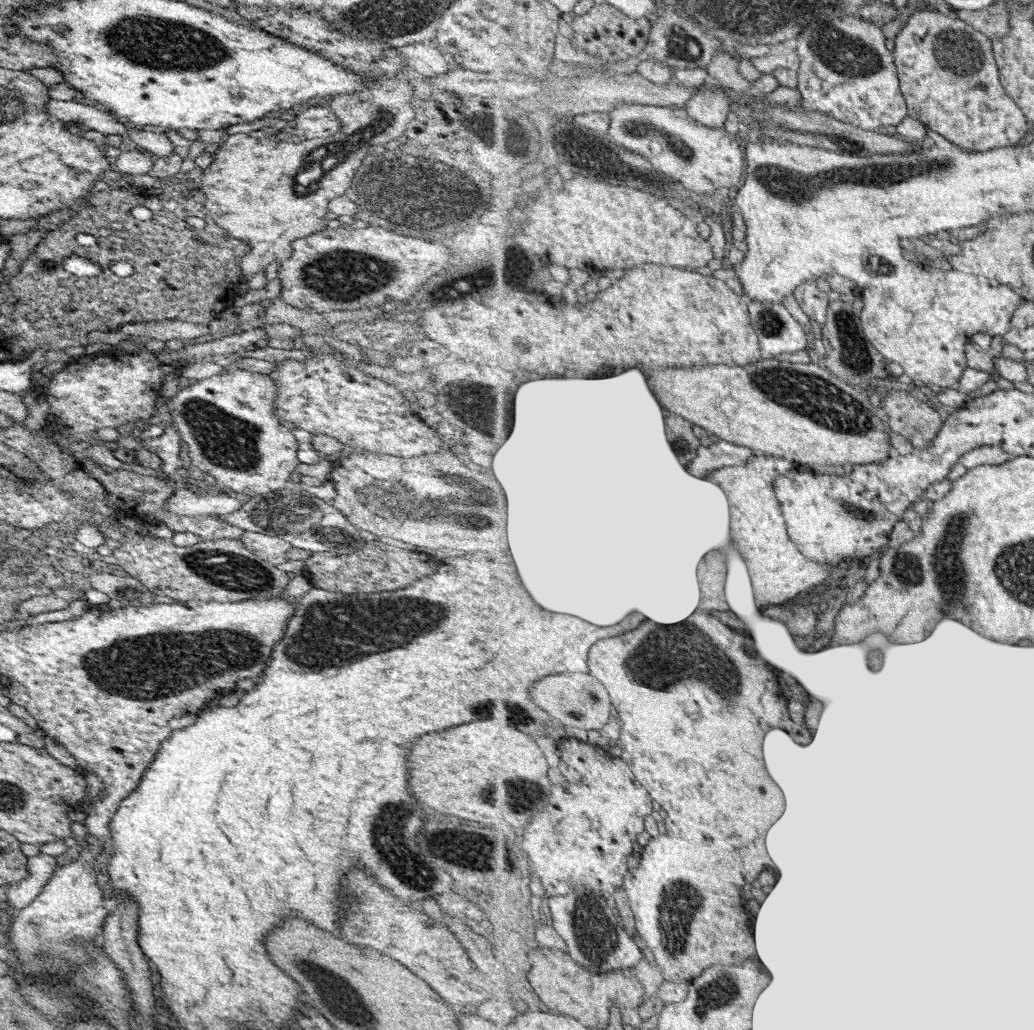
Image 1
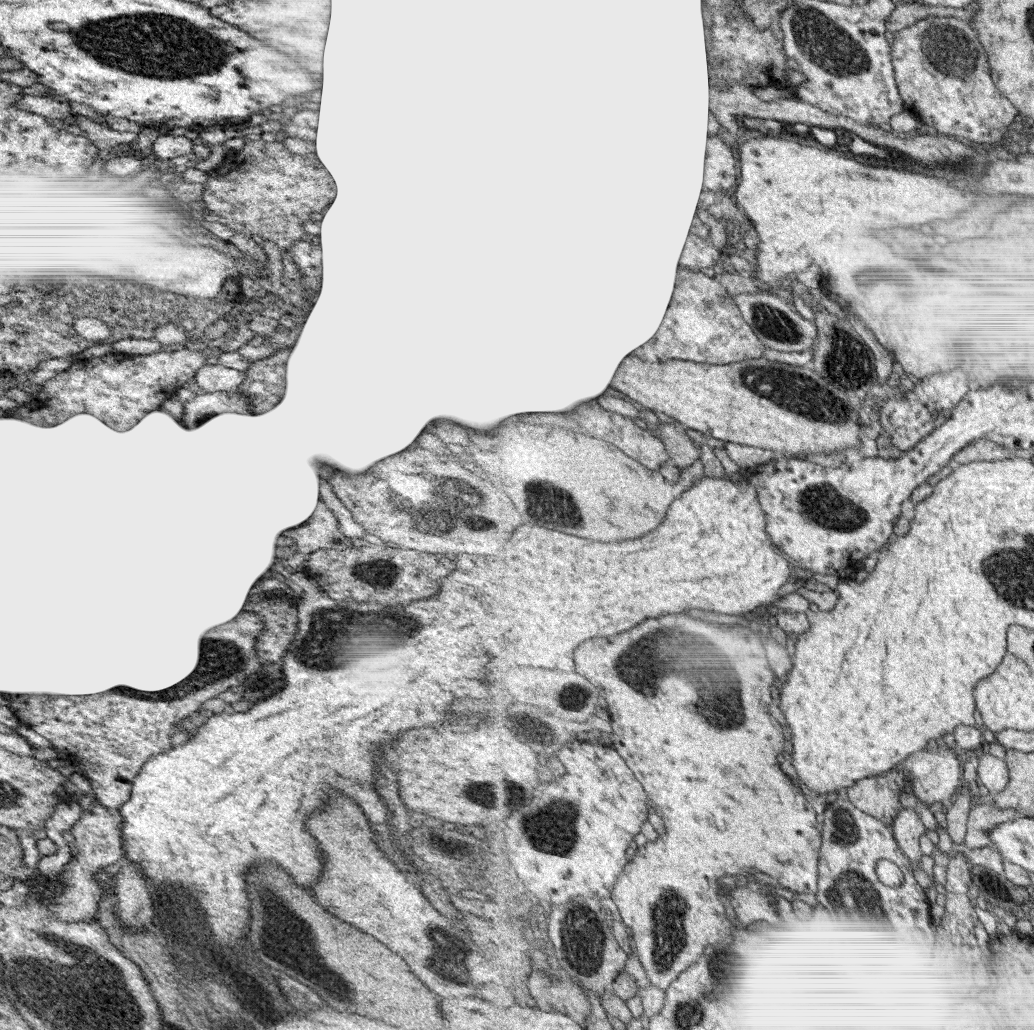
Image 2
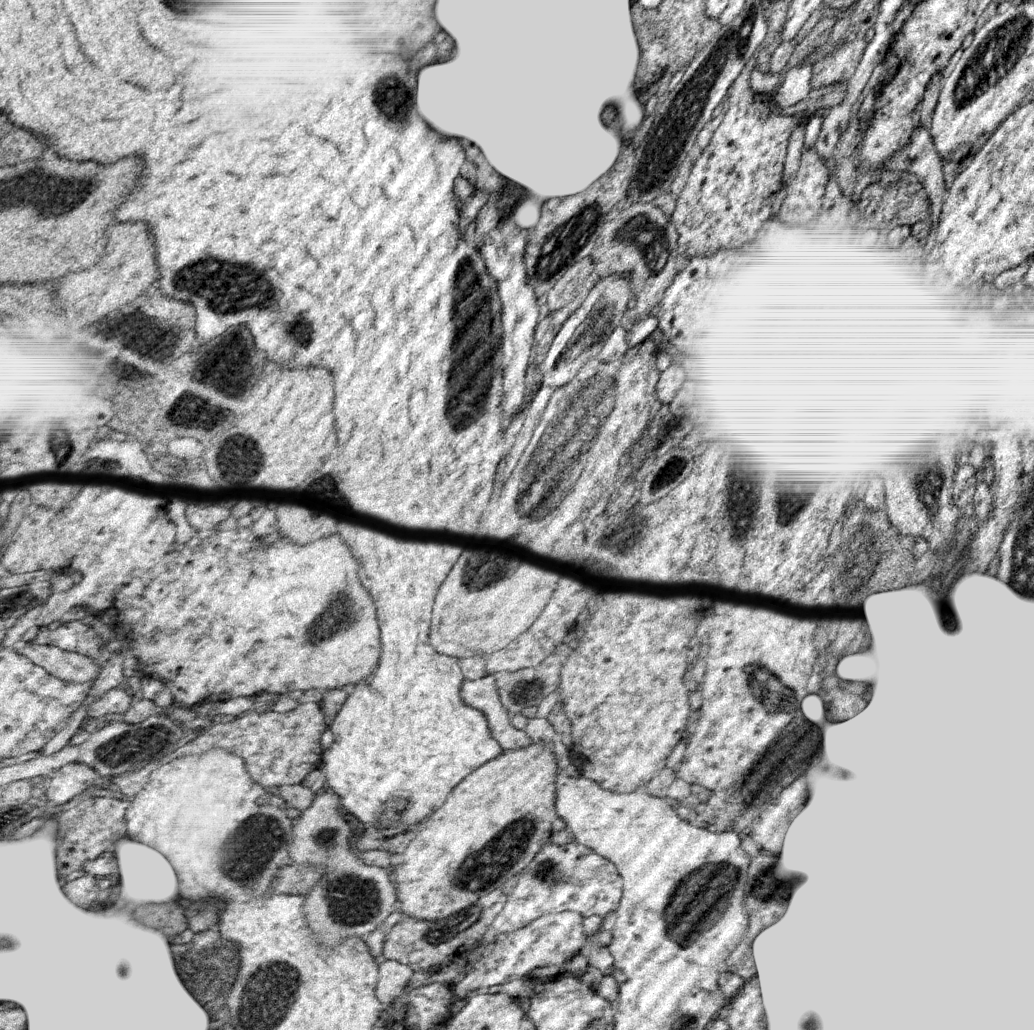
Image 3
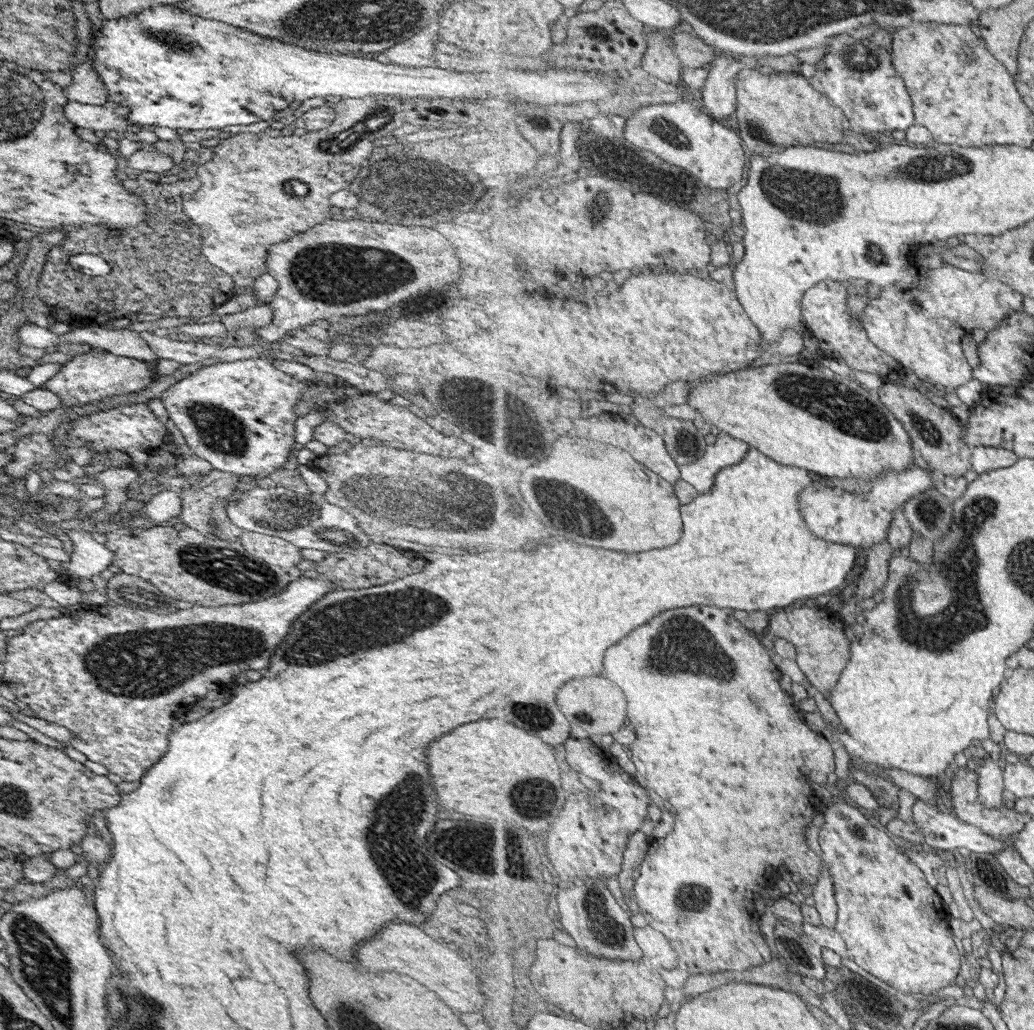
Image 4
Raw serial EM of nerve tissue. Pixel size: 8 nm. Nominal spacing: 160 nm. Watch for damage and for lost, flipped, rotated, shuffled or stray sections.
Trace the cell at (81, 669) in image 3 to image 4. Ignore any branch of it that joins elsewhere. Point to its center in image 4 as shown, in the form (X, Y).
(826, 902)

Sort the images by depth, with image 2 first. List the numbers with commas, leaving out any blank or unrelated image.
2, 1, 4, 3

